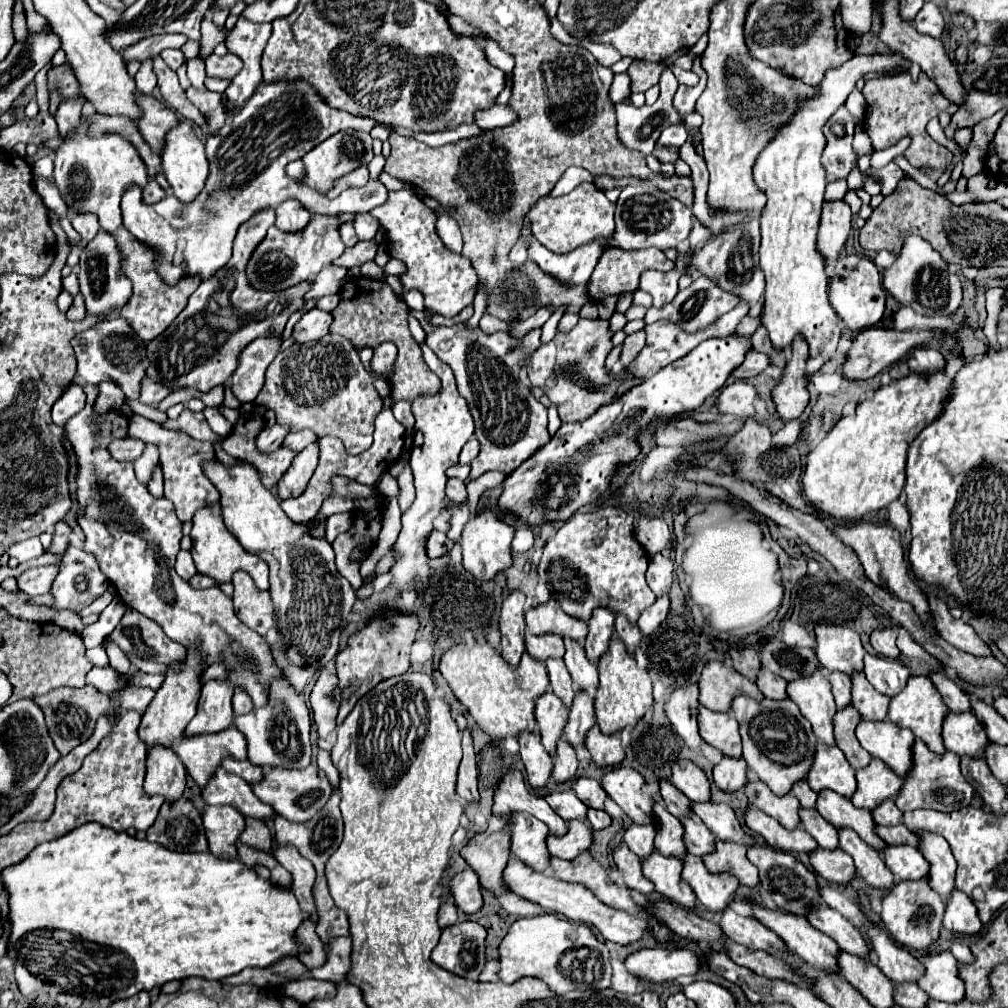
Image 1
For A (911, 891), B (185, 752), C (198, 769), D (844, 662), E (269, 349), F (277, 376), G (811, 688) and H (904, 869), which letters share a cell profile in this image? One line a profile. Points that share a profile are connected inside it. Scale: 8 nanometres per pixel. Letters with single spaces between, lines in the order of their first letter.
A
B C
D
E
F
G
H

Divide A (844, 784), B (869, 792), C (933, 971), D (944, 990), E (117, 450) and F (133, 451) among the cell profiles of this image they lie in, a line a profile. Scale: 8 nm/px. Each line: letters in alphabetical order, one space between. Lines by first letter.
A
B
C D
E F

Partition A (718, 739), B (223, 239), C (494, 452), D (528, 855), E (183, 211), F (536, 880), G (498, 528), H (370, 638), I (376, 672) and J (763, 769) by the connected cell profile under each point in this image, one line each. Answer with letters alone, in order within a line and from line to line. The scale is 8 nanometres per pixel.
A
B E
C
D
F
G
H I
J

